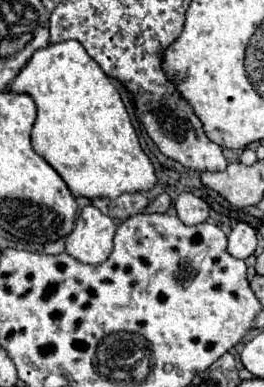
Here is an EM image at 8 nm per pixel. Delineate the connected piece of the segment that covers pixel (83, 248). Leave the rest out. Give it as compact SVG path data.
M86 206L80 212L74 230L66 236L66 252L72 258L76 258L78 262L84 262L84 264L102 264L112 254L112 238L114 238L114 232L116 232L116 224L112 222L112 218L108 218L106 214L102 214L94 206Z

